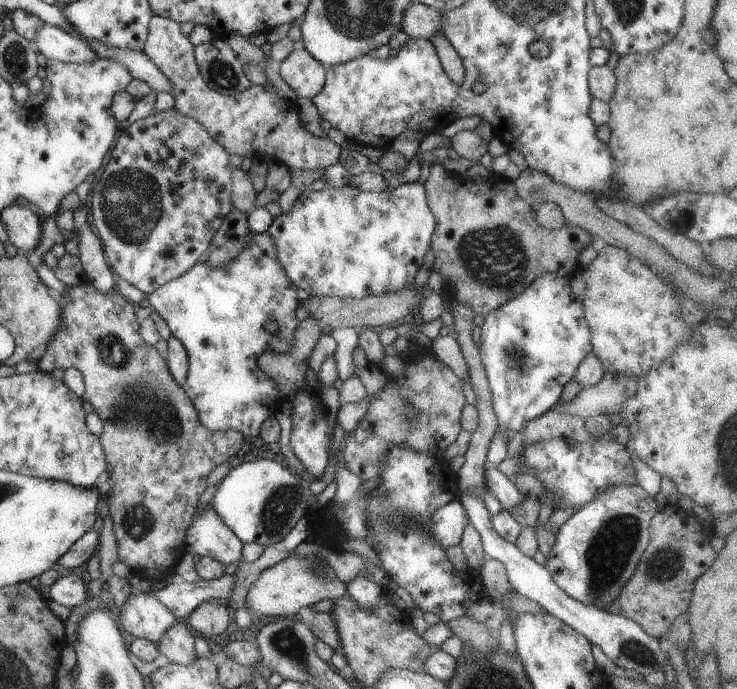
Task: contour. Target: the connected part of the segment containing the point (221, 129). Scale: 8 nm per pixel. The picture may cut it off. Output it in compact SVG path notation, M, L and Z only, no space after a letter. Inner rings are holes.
M153 15L147 25L148 33L143 45L144 55L161 71L171 84L173 108L197 120L207 134L221 144L228 154L241 158L249 156L265 163L271 160L281 163L288 170L300 168L315 170L338 162L341 145L334 144L327 137L317 138L309 134L299 120L297 103L279 98L274 89L251 85L235 96L223 96L207 88L199 74L193 58L193 47L179 29L179 24L167 17Z

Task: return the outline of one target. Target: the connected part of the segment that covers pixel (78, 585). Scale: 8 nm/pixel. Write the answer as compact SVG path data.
M75 572L67 573L49 586L49 596L49 600L54 600L61 606L75 608L90 597L86 589L86 578L79 577Z

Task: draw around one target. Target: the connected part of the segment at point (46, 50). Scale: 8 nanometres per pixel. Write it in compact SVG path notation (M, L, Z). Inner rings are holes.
M43 23L39 30L35 30L33 41L36 52L46 60L55 62L87 64L97 59L95 52L87 46L85 40L74 37L59 27Z

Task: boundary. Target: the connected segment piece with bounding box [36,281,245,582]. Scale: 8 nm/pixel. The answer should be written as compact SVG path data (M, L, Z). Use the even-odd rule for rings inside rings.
M87 281L81 282L79 286L65 286L65 293L61 294L63 300L61 307L61 321L59 322L59 328L55 328L55 334L51 336L51 340L47 340L47 346L45 352L36 361L37 368L41 372L49 374L53 368L66 369L68 366L79 370L80 375L84 380L84 393L82 400L89 402L93 406L93 412L97 414L101 421L102 432L97 436L97 440L100 440L101 450L103 450L103 456L105 456L106 470L109 471L109 498L107 498L107 511L112 522L112 530L117 544L117 560L120 560L131 570L132 575L142 576L142 578L149 579L153 582L162 581L167 575L172 573L174 564L185 553L185 532L187 526L191 524L191 518L195 513L195 506L199 496L205 490L207 486L207 474L215 466L223 464L225 460L232 458L235 452L239 450L239 447L244 442L244 436L232 430L213 431L209 432L201 426L198 422L198 418L192 405L191 400L187 398L183 389L175 380L173 376L169 374L166 360L163 359L157 349L153 345L143 343L143 338L139 334L140 326L137 324L135 314L131 307L131 303L125 297L123 297L116 288L109 290L107 294L99 294L91 284Z

